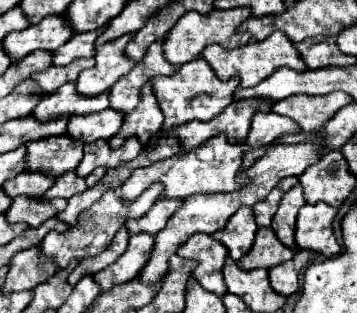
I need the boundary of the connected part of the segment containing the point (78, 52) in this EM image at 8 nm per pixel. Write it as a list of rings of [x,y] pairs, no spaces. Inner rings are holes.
[[[97,32],[73,34],[73,38],[69,42],[65,42],[61,48],[57,48],[53,52],[53,64],[63,66],[77,58],[93,58],[97,52],[95,40],[97,40]]]

